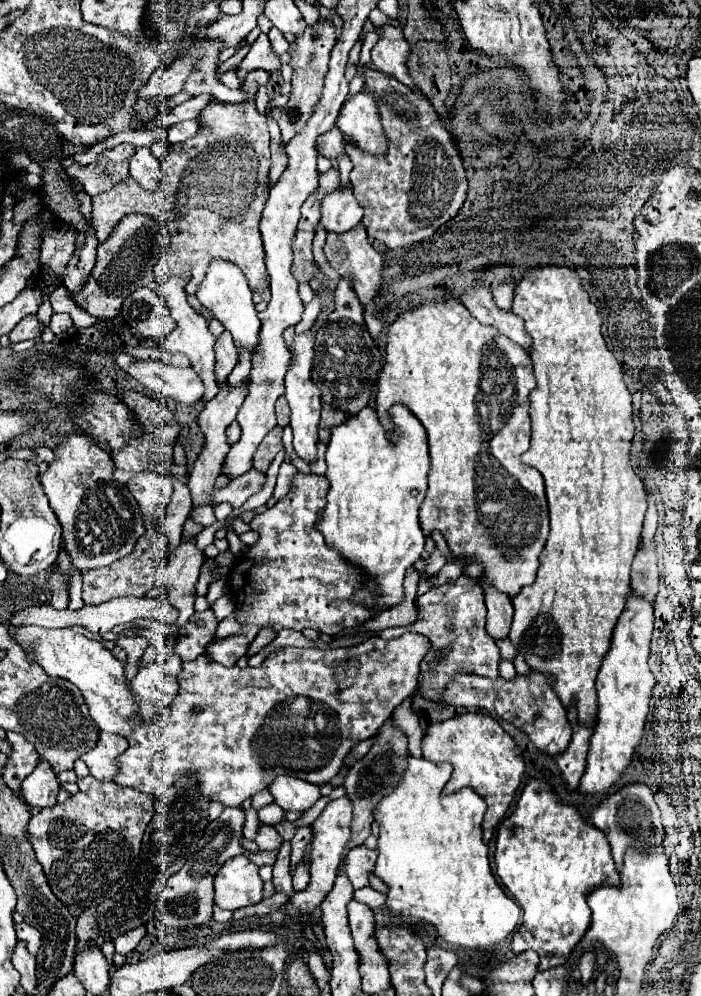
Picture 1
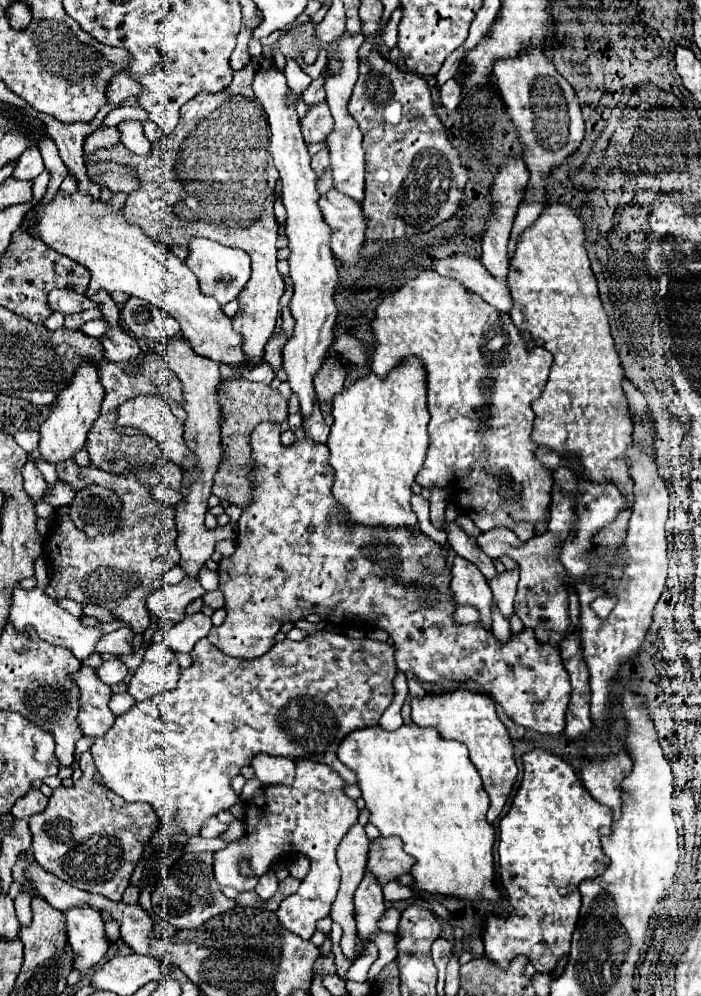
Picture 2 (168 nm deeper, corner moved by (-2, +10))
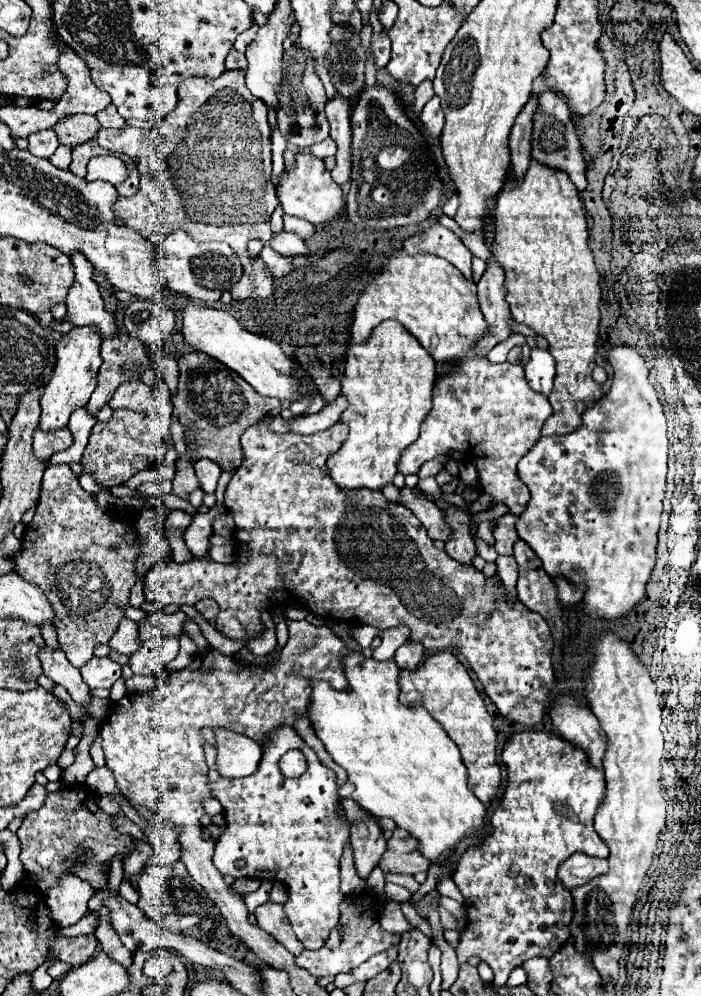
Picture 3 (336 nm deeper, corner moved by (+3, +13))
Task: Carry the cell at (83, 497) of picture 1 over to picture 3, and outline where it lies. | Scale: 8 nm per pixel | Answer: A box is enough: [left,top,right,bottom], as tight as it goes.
[40,327,102,431]

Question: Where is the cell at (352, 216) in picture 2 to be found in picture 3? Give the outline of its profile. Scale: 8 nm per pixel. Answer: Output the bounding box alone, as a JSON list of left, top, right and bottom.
[276,153,344,225]

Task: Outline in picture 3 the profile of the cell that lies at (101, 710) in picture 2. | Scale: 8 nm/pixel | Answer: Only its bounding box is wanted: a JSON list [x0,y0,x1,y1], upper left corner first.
[38,645,90,707]

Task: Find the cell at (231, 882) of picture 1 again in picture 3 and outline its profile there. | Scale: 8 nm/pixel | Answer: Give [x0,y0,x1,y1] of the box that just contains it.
[208,725,350,949]

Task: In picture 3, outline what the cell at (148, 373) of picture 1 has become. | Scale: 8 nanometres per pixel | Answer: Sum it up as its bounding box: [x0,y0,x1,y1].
[64,251,116,339]

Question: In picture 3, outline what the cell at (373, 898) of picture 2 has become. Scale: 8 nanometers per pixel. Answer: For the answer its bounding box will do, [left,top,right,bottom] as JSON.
[342,799,386,879]

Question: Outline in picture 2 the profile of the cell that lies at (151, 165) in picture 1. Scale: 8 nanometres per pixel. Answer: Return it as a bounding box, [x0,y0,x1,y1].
[117,120,151,156]

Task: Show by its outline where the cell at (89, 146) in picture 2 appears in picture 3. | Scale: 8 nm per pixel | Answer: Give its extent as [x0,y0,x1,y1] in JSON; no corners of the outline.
[54,115,100,147]

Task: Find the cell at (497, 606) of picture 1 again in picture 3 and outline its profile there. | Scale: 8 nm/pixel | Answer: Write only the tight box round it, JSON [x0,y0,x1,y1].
[400,487,450,541]

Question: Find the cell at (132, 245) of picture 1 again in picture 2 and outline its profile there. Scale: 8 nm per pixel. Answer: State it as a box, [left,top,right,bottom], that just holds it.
[49,290,97,314]

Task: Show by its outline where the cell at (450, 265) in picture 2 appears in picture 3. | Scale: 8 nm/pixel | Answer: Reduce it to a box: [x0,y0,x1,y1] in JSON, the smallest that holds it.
[404,223,472,279]

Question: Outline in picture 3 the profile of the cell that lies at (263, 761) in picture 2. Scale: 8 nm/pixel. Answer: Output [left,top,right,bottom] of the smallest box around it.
[216,729,262,777]

